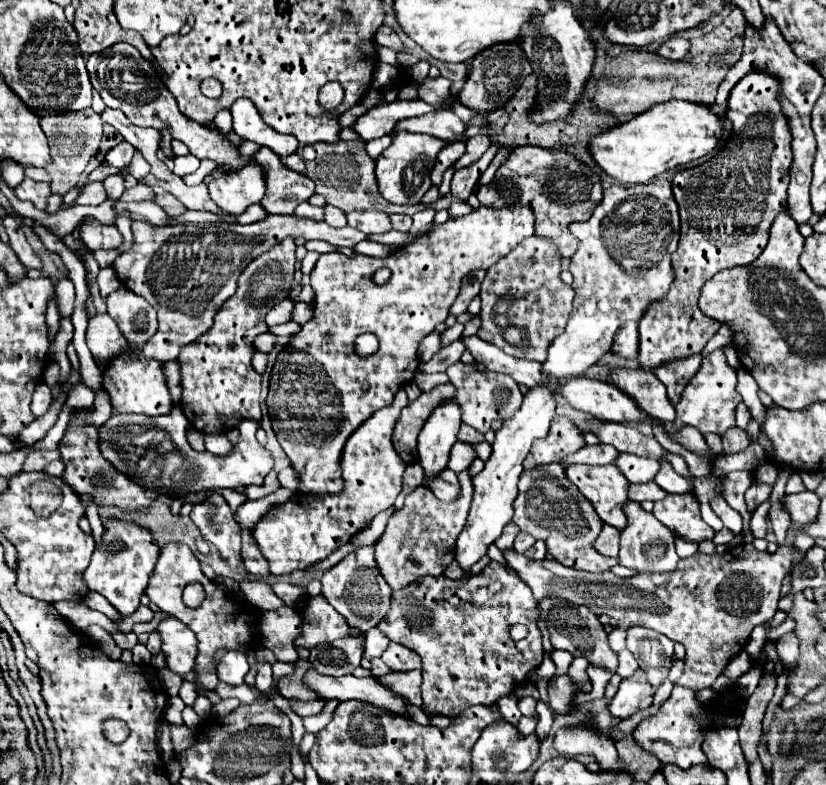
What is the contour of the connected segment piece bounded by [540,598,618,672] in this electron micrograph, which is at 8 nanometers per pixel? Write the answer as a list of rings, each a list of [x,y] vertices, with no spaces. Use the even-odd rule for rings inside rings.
[[[544,598],[540,602],[540,618],[544,618],[548,624],[548,632],[554,648],[566,650],[572,656],[584,656],[588,662],[602,664],[604,668],[614,672],[618,654],[610,650],[608,634],[604,632],[604,626],[598,622],[598,616],[594,616],[586,606],[574,606],[560,598]]]

